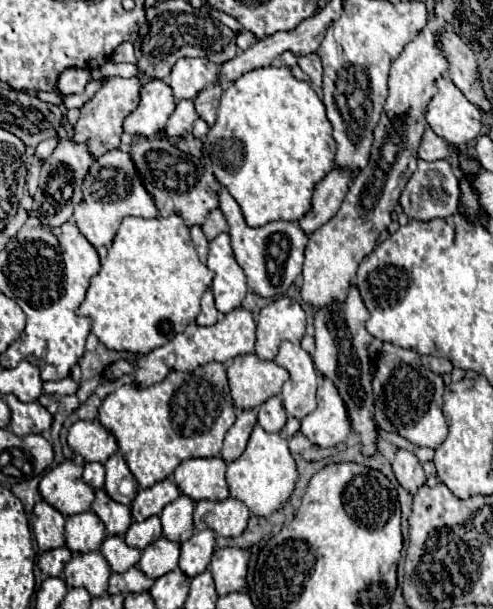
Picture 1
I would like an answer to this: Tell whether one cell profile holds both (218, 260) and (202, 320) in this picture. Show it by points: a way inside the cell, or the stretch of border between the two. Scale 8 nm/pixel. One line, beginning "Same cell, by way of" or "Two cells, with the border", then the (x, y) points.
Two cells, with the border (210, 289), (213, 291), (215, 304), (221, 316)

